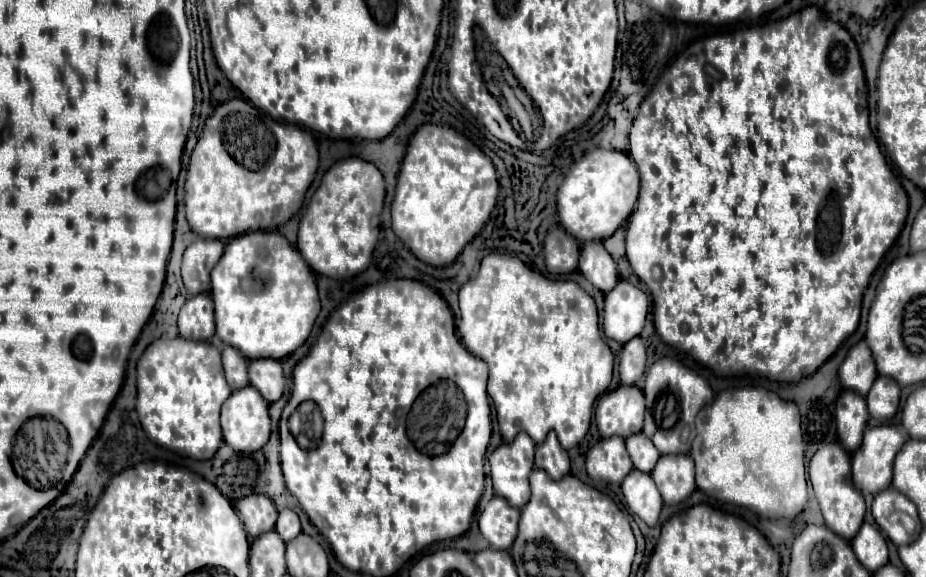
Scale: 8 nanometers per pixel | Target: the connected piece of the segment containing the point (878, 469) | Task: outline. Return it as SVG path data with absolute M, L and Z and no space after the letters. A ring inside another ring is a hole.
M875 426L865 432L863 444L851 454L853 486L861 494L879 494L893 480L895 454L905 444L905 436L897 426Z

